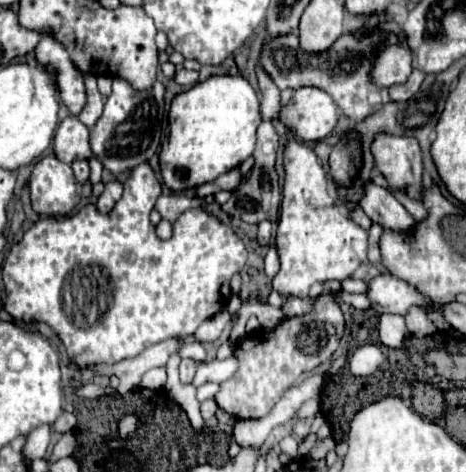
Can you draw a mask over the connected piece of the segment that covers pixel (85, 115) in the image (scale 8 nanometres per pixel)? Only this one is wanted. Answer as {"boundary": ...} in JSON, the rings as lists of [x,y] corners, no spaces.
{"boundary":[[[87,75],[85,87],[87,87],[87,103],[85,103],[83,111],[79,113],[79,119],[83,125],[93,127],[95,121],[101,117],[101,111],[103,111],[103,95],[99,93],[97,81],[93,75]]]}

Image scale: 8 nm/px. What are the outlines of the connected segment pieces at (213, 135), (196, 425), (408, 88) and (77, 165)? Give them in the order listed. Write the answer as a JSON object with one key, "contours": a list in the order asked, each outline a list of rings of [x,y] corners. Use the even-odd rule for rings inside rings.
{"contours":[[[[215,75],[175,95],[169,109],[169,141],[159,153],[163,185],[185,191],[235,169],[253,155],[259,123],[257,93],[243,77]]],[[[173,355],[169,359],[169,363],[167,363],[167,375],[169,375],[169,379],[167,379],[165,391],[167,391],[169,399],[175,401],[175,403],[179,403],[181,409],[187,413],[193,429],[197,433],[207,433],[205,421],[203,421],[201,413],[199,413],[199,401],[195,397],[195,387],[193,385],[181,385],[181,381],[179,381],[179,371],[177,371],[179,361],[181,361],[181,357]]],[[[415,69],[415,71],[411,73],[411,77],[407,79],[407,83],[389,87],[389,97],[391,97],[391,101],[407,101],[407,99],[411,99],[411,97],[419,91],[423,79],[425,79],[425,73],[419,71],[419,69]]],[[[75,161],[71,167],[73,167],[75,177],[77,177],[77,181],[79,181],[81,185],[89,181],[89,163],[87,163],[87,161]]]]}

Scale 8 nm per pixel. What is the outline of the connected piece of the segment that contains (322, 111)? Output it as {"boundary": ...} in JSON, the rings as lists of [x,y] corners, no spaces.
{"boundary":[[[299,87],[281,109],[279,121],[295,139],[309,143],[327,137],[337,123],[333,99],[317,87]]]}

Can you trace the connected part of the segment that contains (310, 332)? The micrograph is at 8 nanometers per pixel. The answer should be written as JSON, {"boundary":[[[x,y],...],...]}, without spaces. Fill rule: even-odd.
{"boundary":[[[327,281],[323,285],[323,293],[315,305],[323,307],[325,319],[321,321],[319,315],[305,315],[281,321],[273,331],[259,333],[255,337],[243,339],[237,349],[235,357],[239,359],[239,371],[219,385],[215,393],[215,401],[221,409],[225,409],[235,419],[259,419],[265,417],[275,403],[283,397],[283,393],[301,379],[303,373],[313,371],[321,363],[329,361],[339,347],[343,337],[343,313],[337,303],[337,293],[341,291],[341,281]]]}

